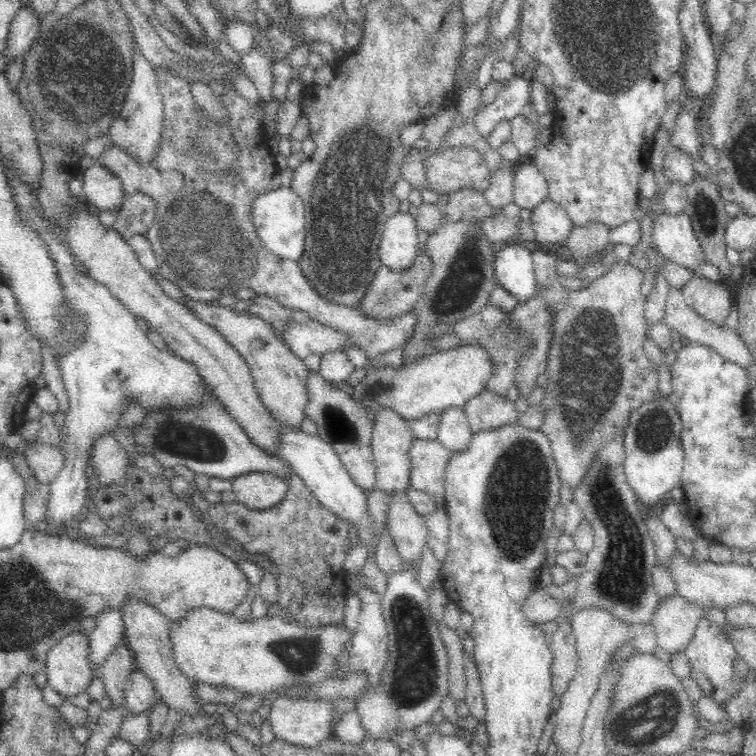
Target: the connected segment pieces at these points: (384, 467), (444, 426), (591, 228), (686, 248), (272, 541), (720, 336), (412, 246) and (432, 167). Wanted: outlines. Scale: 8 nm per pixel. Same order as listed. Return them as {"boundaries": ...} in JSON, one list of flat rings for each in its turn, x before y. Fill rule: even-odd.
{"boundaries":[[[380,408,374,416,371,449,375,468,375,490,385,493,408,490,410,476,410,461,408,451,411,442,416,439,410,431,408,423,390,408]],[[452,406,444,410,438,418,438,442,452,453,464,450,472,438,473,431,463,408]],[[600,222,571,224,565,238,566,248,572,252,572,261,585,269,586,264,599,262,602,253,611,247,608,232,611,228]],[[664,211,654,217,652,227,653,248,664,259,668,259,680,266,685,266,689,270,696,272,701,262,705,262,699,240,696,238,695,230,692,228,691,218,684,212,672,215]],[[293,473,282,502,268,510,252,510,243,504,209,503,205,510,211,522,230,533,232,539,252,554,268,555,279,570,279,606,294,615,301,626,342,625,350,583,343,570,348,554,348,521,320,505,304,481]],[[676,287,670,288,667,296,665,325,668,325,671,331,678,331,680,336,685,336,689,343,696,343,714,349,722,359,732,362,742,367,742,369,754,365,752,354,748,346,740,339,737,330,725,326,716,326,704,321,704,318,696,315,696,312,686,305,681,290]],[[398,211,385,224,379,242,381,264,404,272,414,262,419,239,415,213]],[[466,145,440,146,424,156,421,163,430,189,443,198,460,188,483,192,488,188,492,176,479,151]]]}

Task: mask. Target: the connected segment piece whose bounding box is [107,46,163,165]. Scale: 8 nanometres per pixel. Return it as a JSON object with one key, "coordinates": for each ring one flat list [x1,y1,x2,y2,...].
{"coordinates":[[137,46,133,48,133,72,132,84,127,89,124,97,124,104,118,117,112,120,107,136,110,137,111,146,118,146,136,157,142,165,149,165,157,155,163,121,163,104,155,68,144,57,142,51]]}

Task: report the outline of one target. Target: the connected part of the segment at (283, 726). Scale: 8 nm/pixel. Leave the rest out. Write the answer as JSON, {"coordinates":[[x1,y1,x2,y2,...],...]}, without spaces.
{"coordinates":[[276,698,272,702,269,719,275,738,283,740,294,746,305,746,306,749,314,749,333,736,336,728,336,718,334,717,334,706,332,701,327,699,289,699]]}

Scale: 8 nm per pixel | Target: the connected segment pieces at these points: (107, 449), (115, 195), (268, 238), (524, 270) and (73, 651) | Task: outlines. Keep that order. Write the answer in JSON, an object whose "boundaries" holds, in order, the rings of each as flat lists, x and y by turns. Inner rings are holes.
{"boundaries":[[[112,433,100,435,92,446,90,464,97,472,98,487,121,485,128,482,124,478,128,461,129,449,120,446]],[[98,162,82,172,82,195,86,196,92,206,100,211,114,210,121,206,125,192,118,175]],[[292,187,270,190,254,198,252,202,252,223,258,237,268,250,281,258,282,262,297,262,302,258,305,246,305,206,304,199]],[[506,243,496,250,493,265,497,285,513,294,521,304,534,296,537,281,529,249]],[[74,631,56,642,44,662,47,685,69,699,80,692,86,692,97,676,90,669,88,655,88,632]]]}

